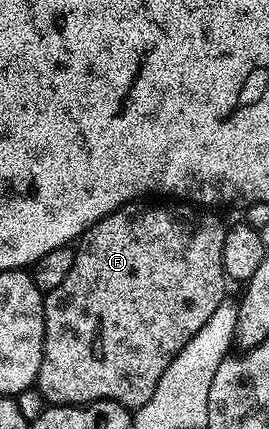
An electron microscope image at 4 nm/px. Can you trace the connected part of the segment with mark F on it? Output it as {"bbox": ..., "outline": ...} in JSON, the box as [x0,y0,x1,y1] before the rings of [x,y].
{"bbox":[37,203,229,411],"outline":[[[147,203],[123,205],[88,227],[74,246],[73,271],[65,275],[65,283],[61,283],[61,287],[57,287],[53,292],[44,296],[45,339],[37,382],[39,394],[43,397],[44,402],[53,405],[85,405],[93,401],[116,401],[126,409],[132,411],[140,409],[145,403],[149,403],[153,391],[157,391],[157,383],[161,375],[165,375],[171,360],[212,324],[211,316],[218,311],[219,304],[222,303],[223,296],[227,293],[227,285],[229,286],[229,278],[223,273],[223,260],[221,259],[228,226],[222,225],[217,218],[210,217],[207,214],[210,212],[207,211],[170,213],[167,209],[158,209],[155,205],[143,204]]]}

